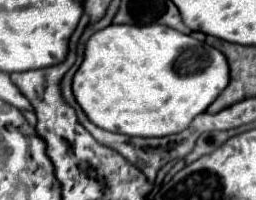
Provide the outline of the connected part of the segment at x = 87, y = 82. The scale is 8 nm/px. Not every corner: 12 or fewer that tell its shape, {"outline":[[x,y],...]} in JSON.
{"outline":[[108,25],[74,95],[100,129],[184,131],[226,57],[166,25]]}

